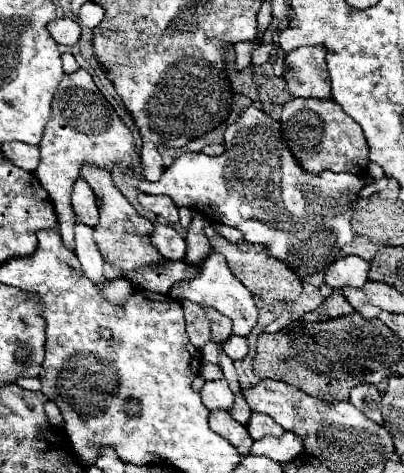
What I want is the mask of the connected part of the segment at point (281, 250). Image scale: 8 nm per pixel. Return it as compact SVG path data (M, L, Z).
M247 107L241 119L225 129L223 155L211 157L204 153L183 153L179 159L175 159L173 167L165 169L157 183L143 179L139 183L139 191L149 195L167 195L177 207L203 211L209 219L239 229L249 243L265 245L273 257L289 263L299 279L303 279L305 275L323 271L333 259L339 257L339 249L353 241L351 219L359 199L357 193L363 185L365 181L353 173L323 171L320 175L311 175L303 169L299 171L299 165L281 139L279 121L255 107Z

